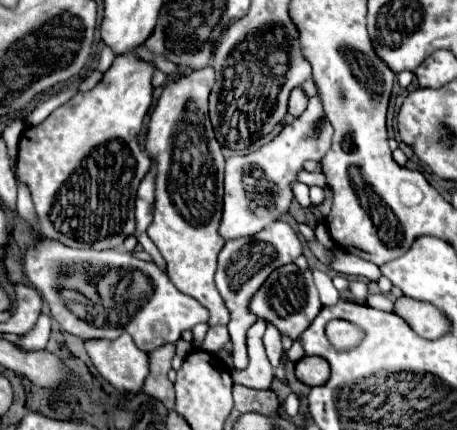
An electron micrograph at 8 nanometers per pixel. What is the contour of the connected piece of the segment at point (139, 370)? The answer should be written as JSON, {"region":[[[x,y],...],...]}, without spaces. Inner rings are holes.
{"region":[[[128,334],[116,340],[86,340],[84,344],[100,376],[122,394],[132,396],[144,386],[150,372],[150,358],[136,348]]]}

